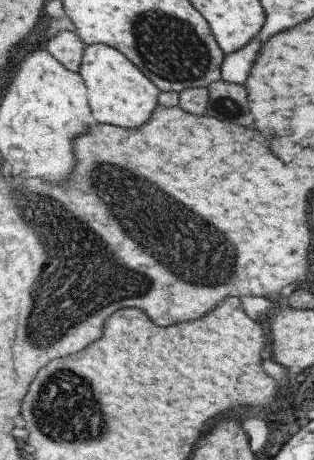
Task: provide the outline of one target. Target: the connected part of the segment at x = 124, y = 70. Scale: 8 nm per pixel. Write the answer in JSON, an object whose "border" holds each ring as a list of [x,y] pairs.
{"border":[[[105,43],[85,44],[79,74],[85,81],[92,115],[100,124],[140,127],[158,105],[160,89],[120,50]]]}

